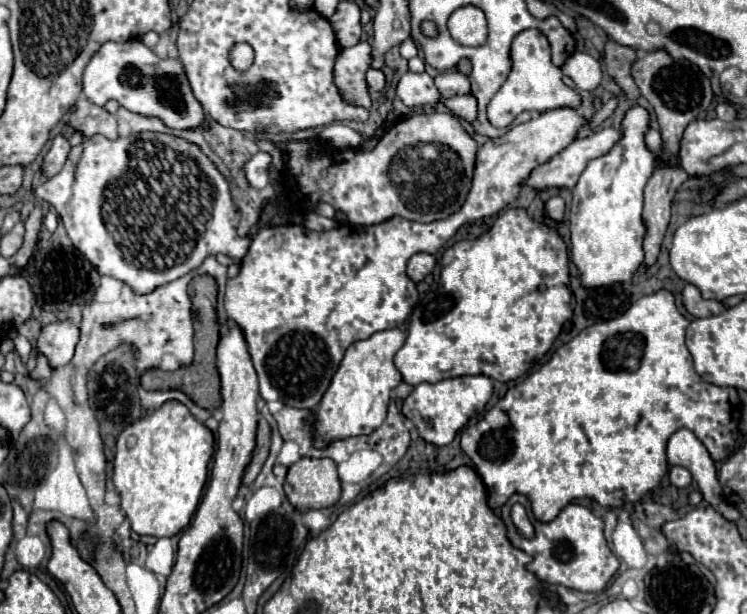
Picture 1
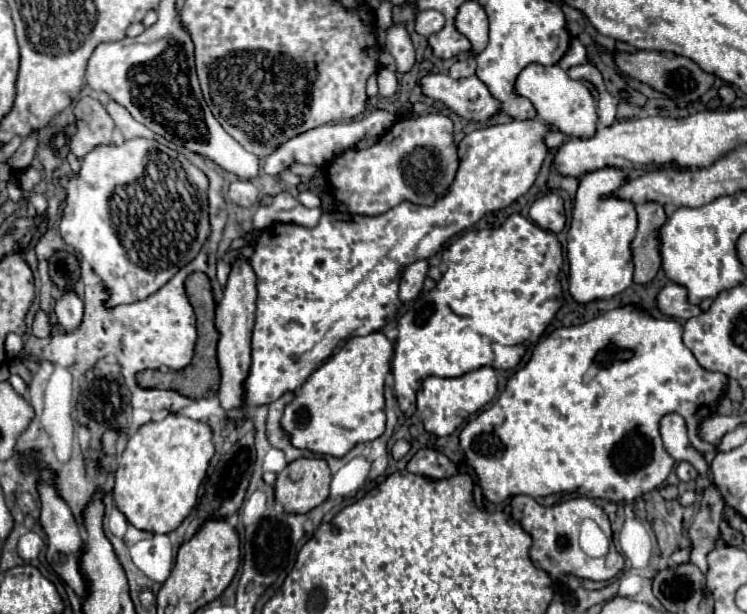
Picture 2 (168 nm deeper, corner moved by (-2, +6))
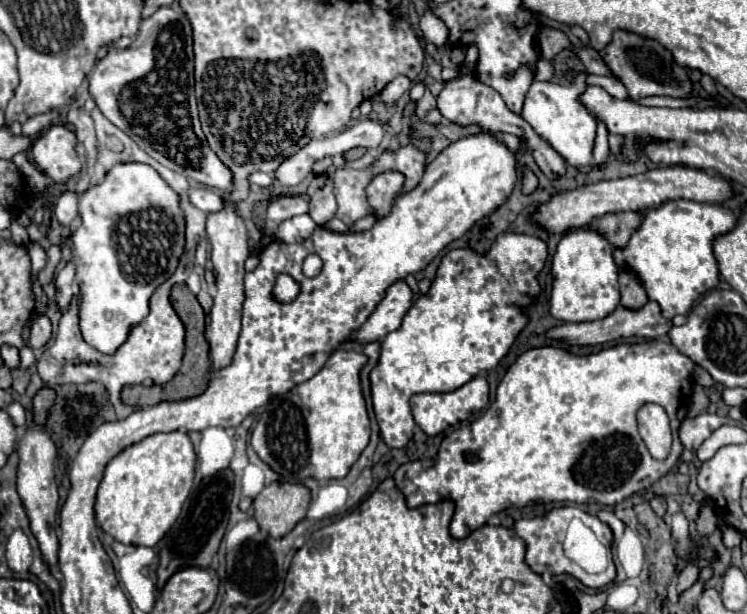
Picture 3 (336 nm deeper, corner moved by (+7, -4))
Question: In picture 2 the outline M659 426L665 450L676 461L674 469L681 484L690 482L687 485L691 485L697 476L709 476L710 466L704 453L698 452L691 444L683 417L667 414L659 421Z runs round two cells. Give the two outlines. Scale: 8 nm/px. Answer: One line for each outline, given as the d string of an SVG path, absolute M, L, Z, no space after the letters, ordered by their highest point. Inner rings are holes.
M667 414L659 421L661 438L665 450L675 461L685 461L695 467L703 477L709 476L710 466L705 460L704 453L698 452L688 437L685 420L679 414Z
M676 461L674 469L679 477L678 479L682 481L681 484L683 485L685 485L685 482L690 482L690 484L687 485L693 484L697 476L700 476L697 470L695 470L695 467L689 464L689 462Z

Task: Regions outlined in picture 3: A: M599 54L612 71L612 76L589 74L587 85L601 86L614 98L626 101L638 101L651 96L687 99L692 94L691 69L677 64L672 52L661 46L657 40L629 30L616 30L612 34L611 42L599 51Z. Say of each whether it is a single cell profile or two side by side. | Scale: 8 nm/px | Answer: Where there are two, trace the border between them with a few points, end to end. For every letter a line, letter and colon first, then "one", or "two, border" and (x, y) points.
A: two, border (612, 75), (624, 86), (630, 99)

